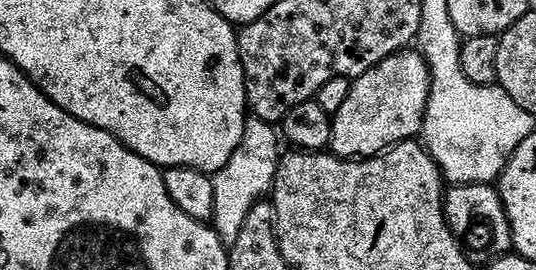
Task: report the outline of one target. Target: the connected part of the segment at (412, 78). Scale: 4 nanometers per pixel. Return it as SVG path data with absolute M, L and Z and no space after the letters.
M408 48L365 76L350 83L351 91L343 98L331 120L330 153L340 160L370 160L386 154L392 146L414 139L423 129L427 93L431 90L431 72L422 53Z

